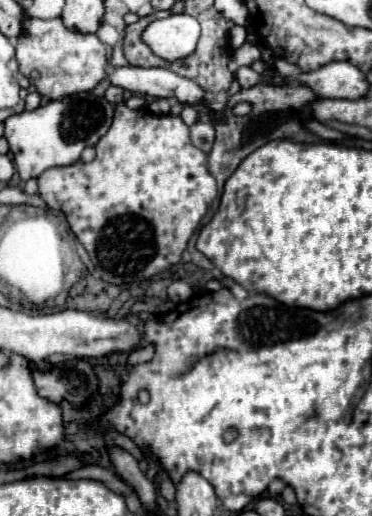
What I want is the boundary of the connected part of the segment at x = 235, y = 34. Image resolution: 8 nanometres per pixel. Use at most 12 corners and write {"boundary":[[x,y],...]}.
{"boundary":[[241,25],[229,31],[229,41],[233,49],[245,43],[247,29]]}

